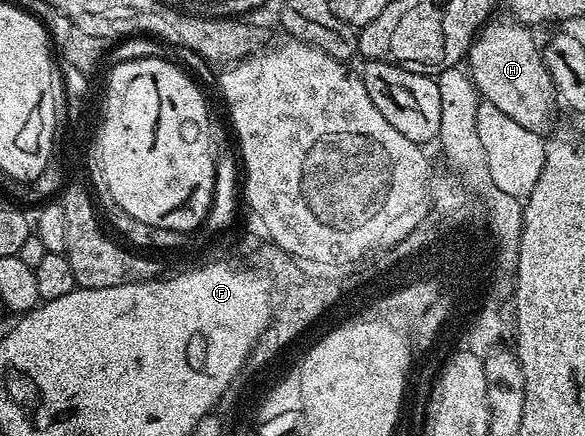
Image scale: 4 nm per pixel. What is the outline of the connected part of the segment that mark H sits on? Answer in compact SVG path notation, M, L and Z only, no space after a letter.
M515 19L507 20L493 20L477 33L472 46L468 48L467 72L485 102L493 104L521 127L541 135L551 134L558 94L550 79L550 71L546 71L541 46L538 41L536 45L532 38L533 30L529 26L521 25Z

